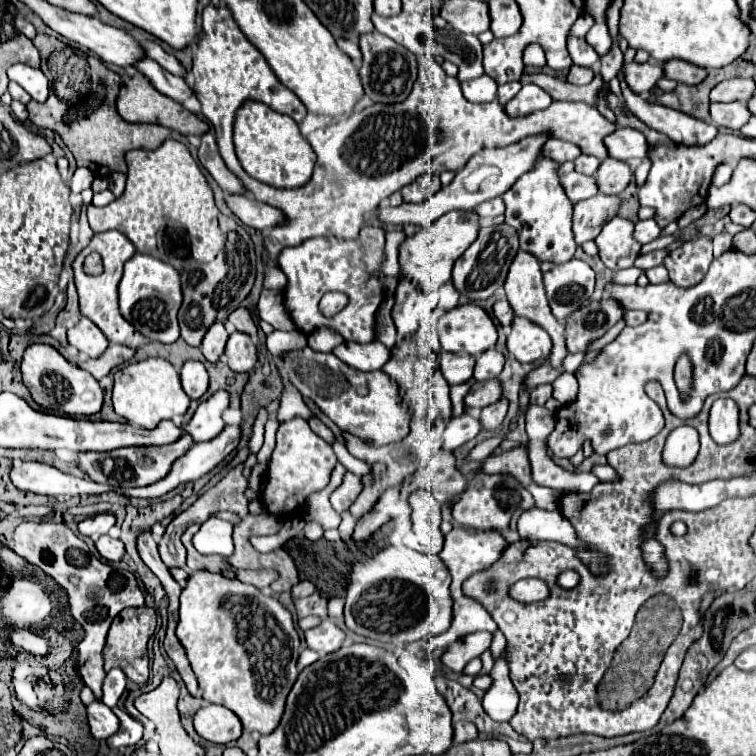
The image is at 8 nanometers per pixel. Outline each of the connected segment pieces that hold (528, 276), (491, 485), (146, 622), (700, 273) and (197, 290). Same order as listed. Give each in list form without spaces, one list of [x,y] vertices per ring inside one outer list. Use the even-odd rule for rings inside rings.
[[[524,250],[518,252],[518,256],[514,258],[512,266],[510,266],[510,274],[506,278],[506,284],[504,284],[504,290],[506,290],[506,296],[508,296],[508,302],[512,306],[512,310],[516,312],[516,316],[524,316],[532,322],[536,322],[538,326],[542,326],[552,342],[554,342],[554,348],[552,348],[552,354],[550,354],[550,366],[554,366],[556,370],[564,370],[562,368],[562,360],[564,356],[568,354],[566,350],[566,344],[564,344],[564,324],[558,322],[552,312],[550,312],[550,306],[548,306],[548,300],[546,300],[546,294],[544,294],[544,284],[542,284],[542,270],[540,270],[540,260],[534,258],[534,254],[528,254]]]
[[[478,472],[466,486],[466,490],[462,492],[460,500],[454,504],[454,520],[460,526],[466,528],[482,528],[482,530],[498,530],[505,540],[512,544],[520,540],[520,536],[513,531],[509,524],[512,514],[516,508],[532,508],[534,506],[534,498],[532,494],[512,476],[512,474],[486,474],[486,472]]]
[[[142,606],[142,608],[126,608],[122,610],[108,632],[106,638],[106,646],[104,646],[104,670],[108,672],[110,668],[122,668],[124,674],[136,682],[136,684],[144,684],[148,680],[148,652],[146,652],[146,644],[150,640],[150,636],[156,630],[156,612],[154,608]]]
[[[708,236],[688,240],[680,248],[668,252],[668,256],[664,258],[664,266],[670,272],[670,282],[674,282],[680,288],[700,284],[710,264],[712,264],[712,240]]]
[[[168,138],[156,150],[132,150],[126,154],[126,162],[128,162],[128,180],[126,180],[124,194],[104,208],[88,206],[90,228],[94,232],[120,230],[134,242],[138,252],[150,254],[162,262],[170,262],[180,272],[184,302],[178,312],[178,320],[180,320],[182,338],[190,346],[200,346],[204,334],[216,322],[218,310],[230,304],[236,308],[250,294],[256,278],[254,244],[250,236],[244,236],[244,240],[242,236],[236,236],[236,244],[234,246],[228,244],[230,236],[220,230],[218,224],[220,210],[214,204],[212,188],[182,142]]]

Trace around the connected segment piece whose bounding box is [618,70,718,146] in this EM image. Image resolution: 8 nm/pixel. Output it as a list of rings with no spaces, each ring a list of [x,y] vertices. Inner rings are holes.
[[[622,70],[618,72],[618,80],[620,80],[626,108],[636,118],[642,118],[642,122],[648,128],[654,128],[654,130],[666,134],[670,140],[674,140],[678,144],[688,144],[688,146],[690,144],[706,144],[718,134],[718,128],[712,124],[706,124],[698,118],[690,118],[688,114],[684,114],[680,110],[644,100],[642,96],[638,96],[636,92],[632,92],[628,88]]]

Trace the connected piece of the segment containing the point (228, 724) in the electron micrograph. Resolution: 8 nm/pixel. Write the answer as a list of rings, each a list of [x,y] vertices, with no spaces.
[[[208,704],[196,712],[194,730],[208,742],[230,744],[240,738],[242,722],[238,722],[238,716],[232,710]]]

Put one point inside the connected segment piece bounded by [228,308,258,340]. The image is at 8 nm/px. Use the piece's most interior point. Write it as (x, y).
(241, 320)

